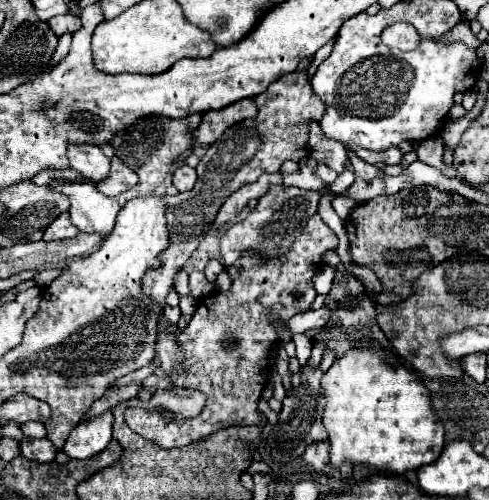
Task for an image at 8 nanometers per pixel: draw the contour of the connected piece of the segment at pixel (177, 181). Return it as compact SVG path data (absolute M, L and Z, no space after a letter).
M180 166L174 174L172 174L172 184L178 188L178 192L188 192L194 188L196 184L196 170L188 168L188 166Z

